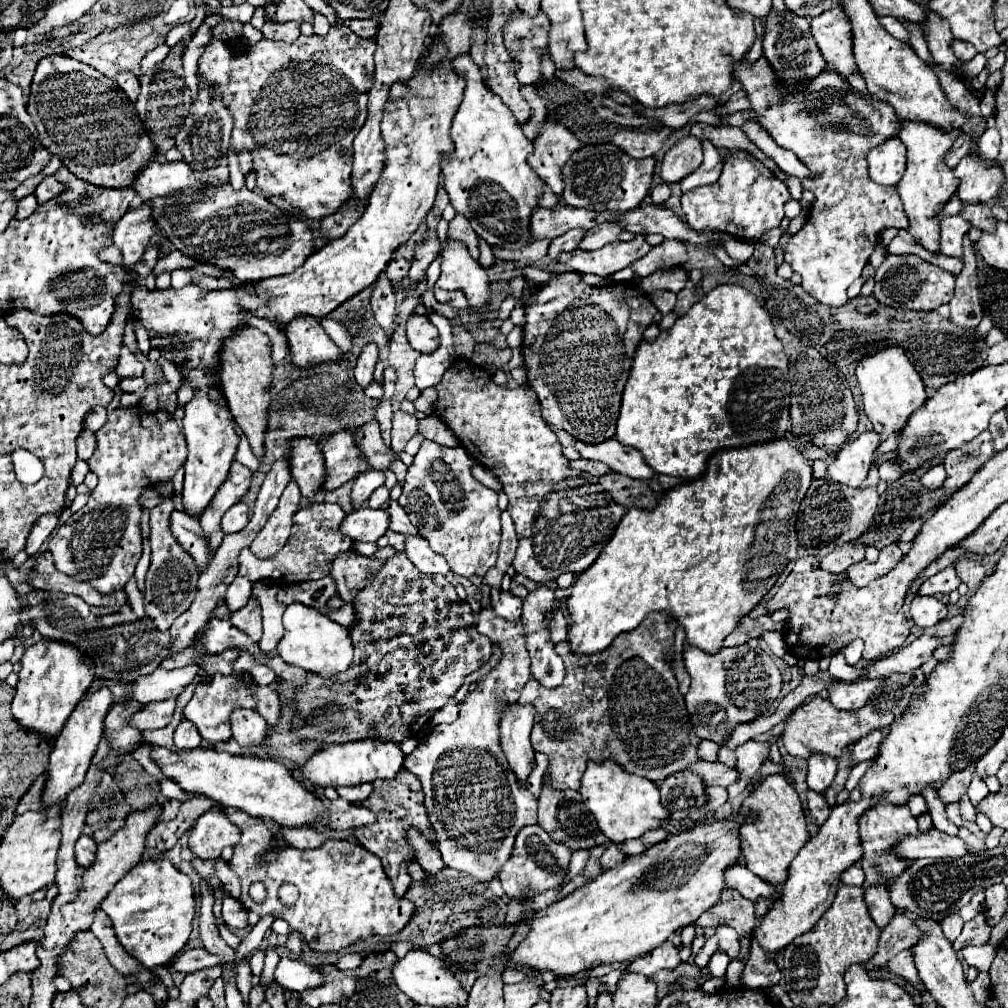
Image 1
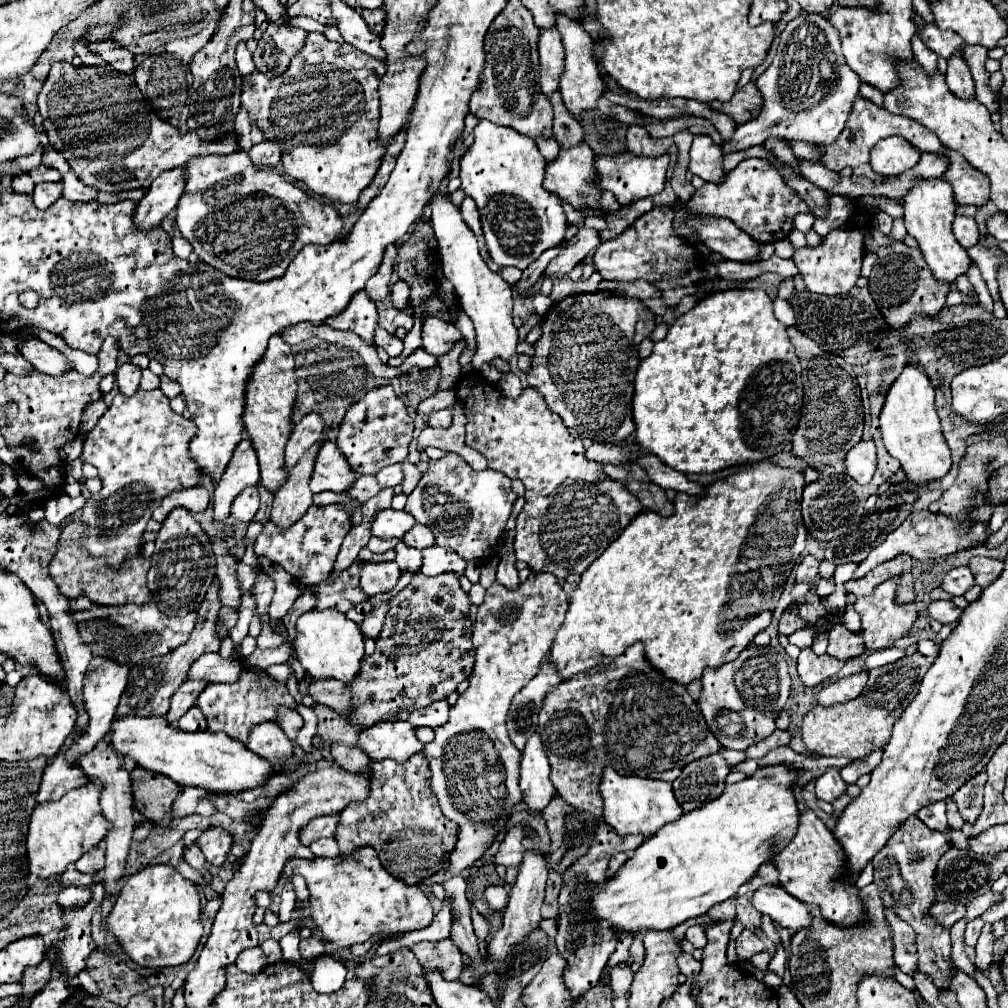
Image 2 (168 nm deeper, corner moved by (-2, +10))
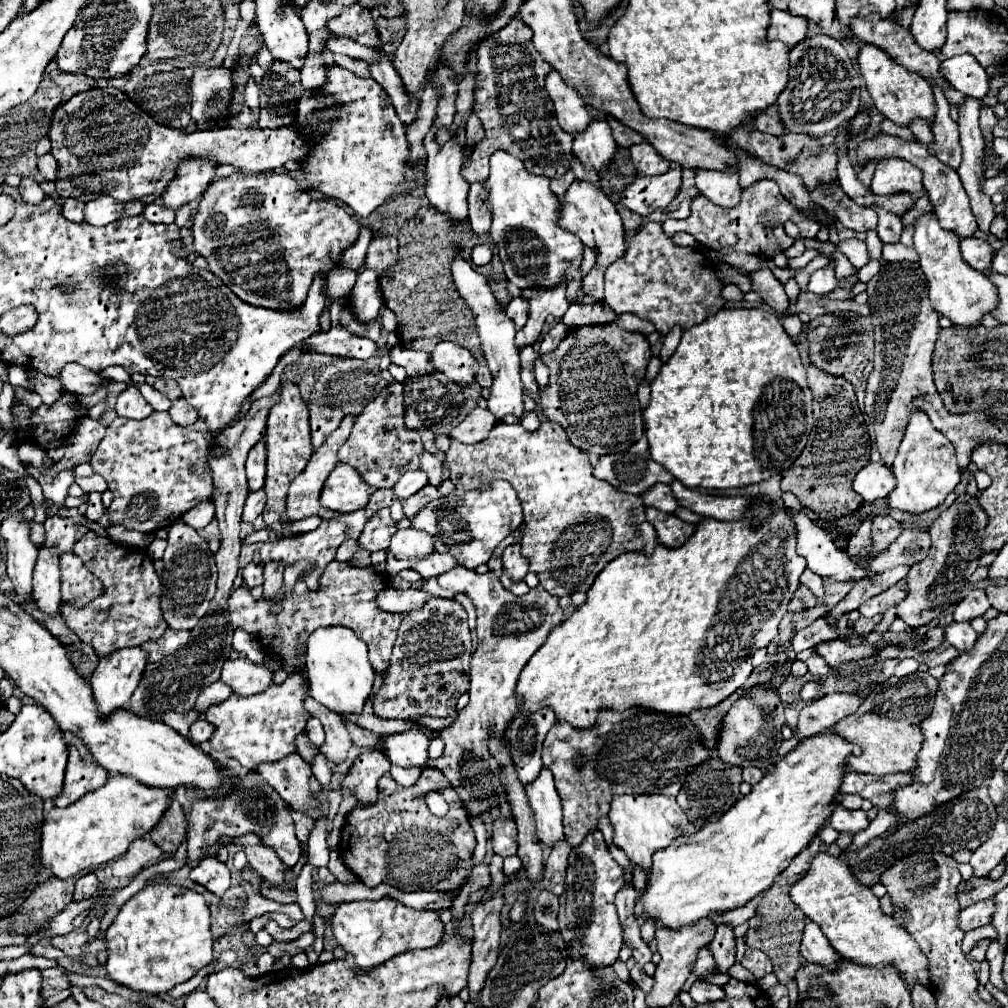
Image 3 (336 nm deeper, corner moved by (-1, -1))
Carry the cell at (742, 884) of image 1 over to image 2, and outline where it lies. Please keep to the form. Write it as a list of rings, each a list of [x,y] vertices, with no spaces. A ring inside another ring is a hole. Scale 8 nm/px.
[[[762,885],[758,891],[754,891],[752,905],[762,915],[772,917],[772,921],[776,921],[782,927],[798,931],[804,925],[812,923],[812,915],[808,913],[806,905],[778,885]]]

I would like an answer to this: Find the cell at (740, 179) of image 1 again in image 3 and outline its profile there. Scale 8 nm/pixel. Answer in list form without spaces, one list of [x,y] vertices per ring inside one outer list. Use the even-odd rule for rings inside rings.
[[[757,180],[755,184],[751,184],[747,190],[743,190],[741,202],[735,208],[719,208],[711,202],[707,202],[705,196],[695,196],[691,200],[691,216],[687,220],[673,220],[669,218],[663,224],[663,230],[667,234],[675,234],[675,232],[687,232],[691,234],[699,244],[719,250],[723,254],[729,252],[749,252],[761,258],[773,258],[775,254],[787,250],[795,240],[791,236],[785,234],[783,224],[787,220],[793,220],[799,230],[801,230],[801,238],[815,238],[819,232],[819,222],[803,216],[787,198],[783,198],[783,194],[779,192],[777,182],[773,180]]]

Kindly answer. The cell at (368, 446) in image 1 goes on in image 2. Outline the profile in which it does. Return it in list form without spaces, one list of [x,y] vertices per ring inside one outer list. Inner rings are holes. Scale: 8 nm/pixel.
[[[402,461],[400,463],[402,465],[402,471],[404,471],[404,481],[402,481],[402,491],[408,495],[414,487],[416,487],[416,483],[418,483],[418,479],[420,479],[420,471],[410,463],[410,461]]]

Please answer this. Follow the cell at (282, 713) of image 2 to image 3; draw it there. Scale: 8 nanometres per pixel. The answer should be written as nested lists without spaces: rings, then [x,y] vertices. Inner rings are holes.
[[[303,734],[303,736],[299,736],[299,740],[297,740],[297,754],[301,754],[303,760],[307,760],[309,764],[313,764],[315,756],[319,754],[319,748],[307,738],[307,734]]]

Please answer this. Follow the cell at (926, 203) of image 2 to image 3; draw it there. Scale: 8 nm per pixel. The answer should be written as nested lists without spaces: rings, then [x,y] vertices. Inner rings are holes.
[[[925,214],[915,222],[915,244],[913,248],[919,254],[919,264],[929,282],[929,298],[935,312],[947,316],[955,326],[975,328],[981,324],[983,316],[997,308],[997,288],[993,282],[979,270],[965,264],[959,250],[959,236],[947,232],[939,226],[935,214]]]

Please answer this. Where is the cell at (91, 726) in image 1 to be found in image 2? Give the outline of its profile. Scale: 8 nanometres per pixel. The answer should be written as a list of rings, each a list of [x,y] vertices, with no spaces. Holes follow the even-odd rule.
[[[96,657],[90,661],[88,669],[86,669],[86,677],[84,677],[84,711],[88,713],[90,721],[88,725],[82,729],[82,733],[70,741],[68,749],[66,749],[66,761],[70,765],[76,765],[80,761],[82,755],[90,753],[98,741],[104,739],[104,735],[110,731],[120,695],[124,691],[124,685],[128,683],[128,667],[126,665],[116,665],[116,661],[108,659],[108,657]]]

